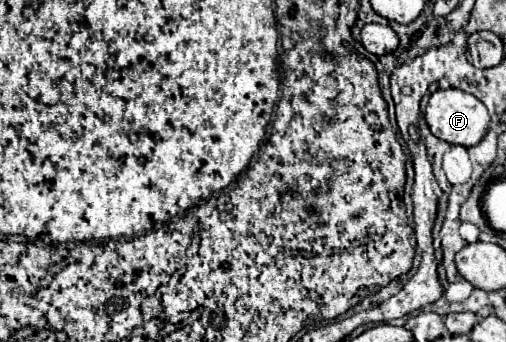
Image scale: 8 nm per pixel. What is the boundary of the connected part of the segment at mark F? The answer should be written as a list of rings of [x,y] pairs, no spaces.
[[[456,88],[436,90],[428,100],[424,118],[434,136],[438,136],[440,140],[446,140],[448,144],[460,144],[466,148],[476,146],[488,132],[488,124],[490,124],[490,114],[486,106],[476,96],[464,90],[456,90]]]

